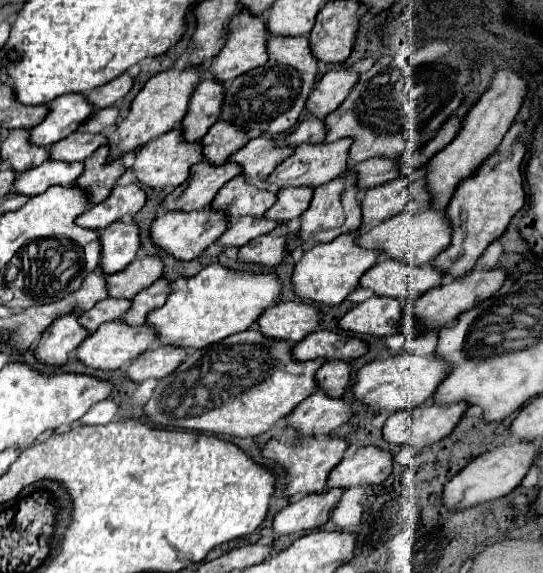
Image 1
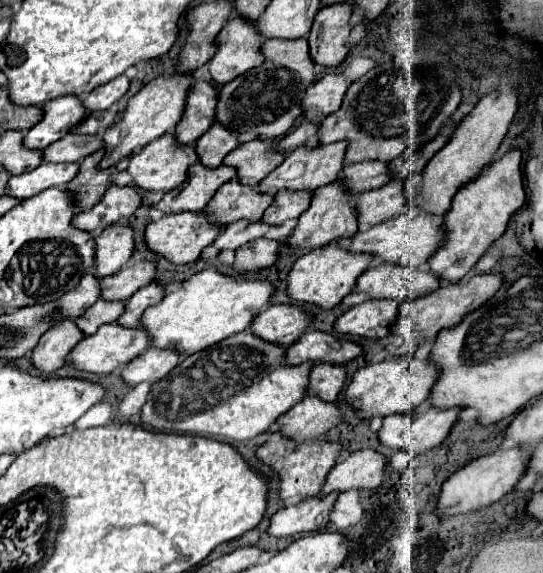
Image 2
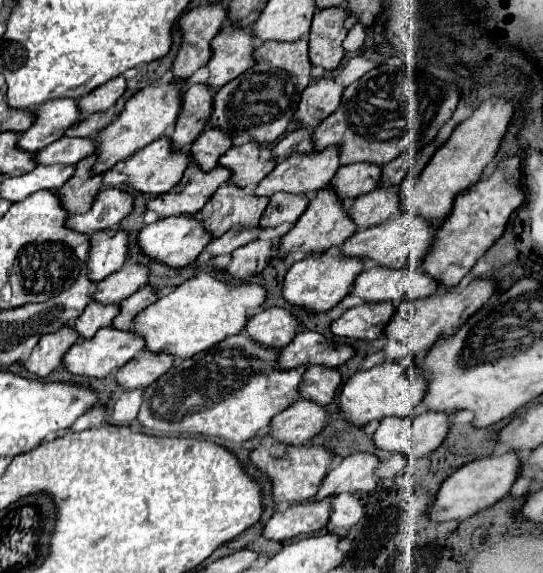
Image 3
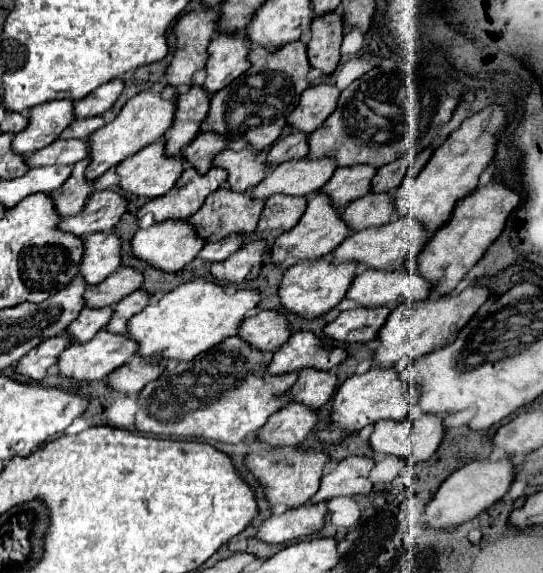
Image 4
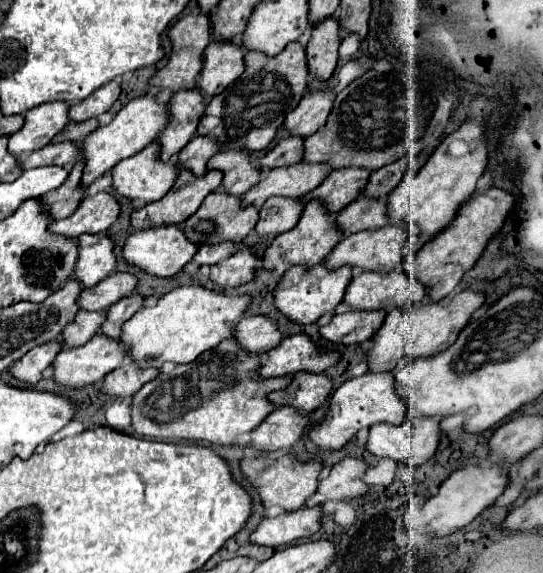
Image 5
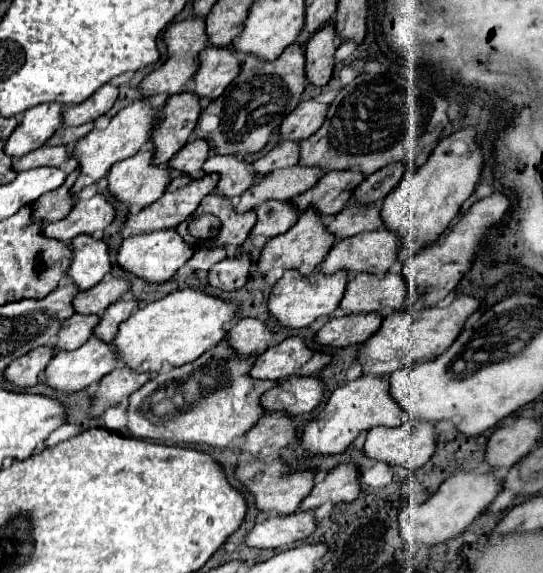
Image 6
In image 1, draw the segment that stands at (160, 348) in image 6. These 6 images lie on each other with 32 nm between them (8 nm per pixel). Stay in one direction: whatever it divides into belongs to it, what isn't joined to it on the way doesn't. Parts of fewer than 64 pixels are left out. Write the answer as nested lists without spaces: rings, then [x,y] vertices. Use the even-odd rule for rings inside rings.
[[[210,264],[196,276],[188,278],[184,290],[172,292],[160,308],[148,312],[146,324],[154,328],[158,342],[164,346],[172,344],[186,350],[200,350],[248,330],[266,308],[278,302],[280,290],[282,284],[276,276],[250,274]]]

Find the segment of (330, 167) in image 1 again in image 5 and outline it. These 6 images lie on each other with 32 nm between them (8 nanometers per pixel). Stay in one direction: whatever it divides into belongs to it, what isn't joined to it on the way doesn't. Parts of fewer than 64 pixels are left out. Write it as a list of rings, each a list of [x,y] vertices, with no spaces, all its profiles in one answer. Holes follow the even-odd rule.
[[[298,162],[292,166],[276,168],[266,172],[256,186],[252,186],[244,196],[242,196],[242,206],[252,206],[252,204],[262,204],[264,200],[272,196],[282,196],[282,198],[300,198],[312,188],[320,184],[330,174],[330,166],[326,164],[306,164]]]

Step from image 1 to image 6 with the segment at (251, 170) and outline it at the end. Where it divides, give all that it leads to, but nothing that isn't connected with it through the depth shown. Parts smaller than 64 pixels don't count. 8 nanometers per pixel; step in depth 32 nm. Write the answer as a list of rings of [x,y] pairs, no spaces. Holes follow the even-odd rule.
[[[220,154],[210,156],[202,164],[202,170],[206,174],[214,172],[220,176],[216,190],[212,194],[220,194],[224,198],[238,198],[254,182],[256,176],[248,168],[250,164],[238,156],[220,156]]]

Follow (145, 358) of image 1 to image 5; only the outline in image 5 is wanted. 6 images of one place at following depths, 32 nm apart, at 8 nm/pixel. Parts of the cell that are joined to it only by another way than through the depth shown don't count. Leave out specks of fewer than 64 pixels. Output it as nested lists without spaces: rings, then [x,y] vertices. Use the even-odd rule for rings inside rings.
[[[122,360],[116,370],[112,370],[100,386],[100,392],[108,398],[130,398],[134,392],[138,392],[146,382],[150,382],[158,370],[154,368],[136,368],[130,360]]]

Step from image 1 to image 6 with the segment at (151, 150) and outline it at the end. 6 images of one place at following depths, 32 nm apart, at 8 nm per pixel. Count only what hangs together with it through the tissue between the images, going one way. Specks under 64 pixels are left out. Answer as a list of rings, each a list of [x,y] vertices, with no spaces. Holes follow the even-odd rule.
[[[150,148],[116,162],[108,172],[108,194],[132,214],[152,204],[172,180],[166,166],[152,166]]]

